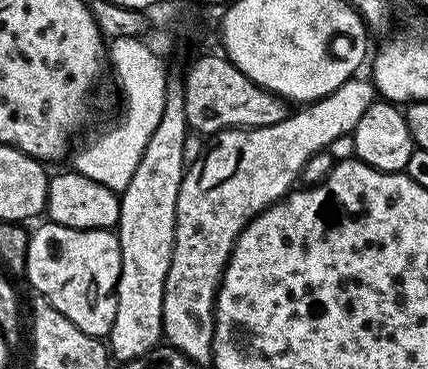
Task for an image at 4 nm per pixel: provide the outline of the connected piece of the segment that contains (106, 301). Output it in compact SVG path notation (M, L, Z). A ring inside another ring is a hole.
M44 222L28 238L26 280L78 329L104 338L111 333L116 313L116 287L120 277L120 239L115 231L78 230ZM104 256L104 257L100 257ZM112 256L112 260L110 257Z

